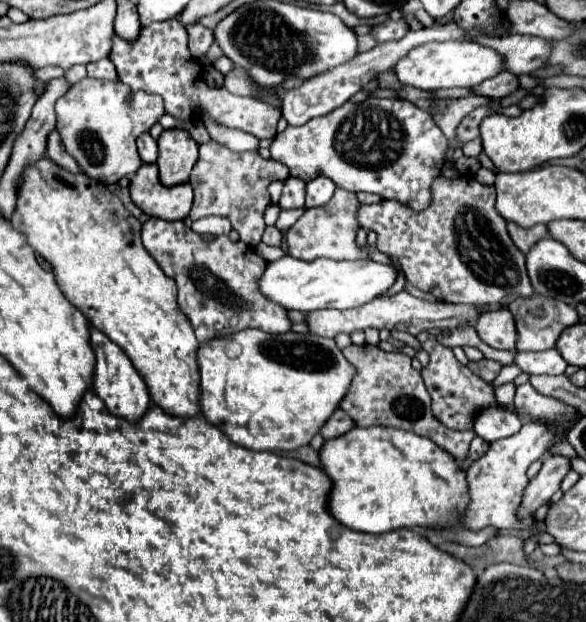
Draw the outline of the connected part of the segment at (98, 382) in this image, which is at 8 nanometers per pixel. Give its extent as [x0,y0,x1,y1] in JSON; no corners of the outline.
[90,328,150,424]

